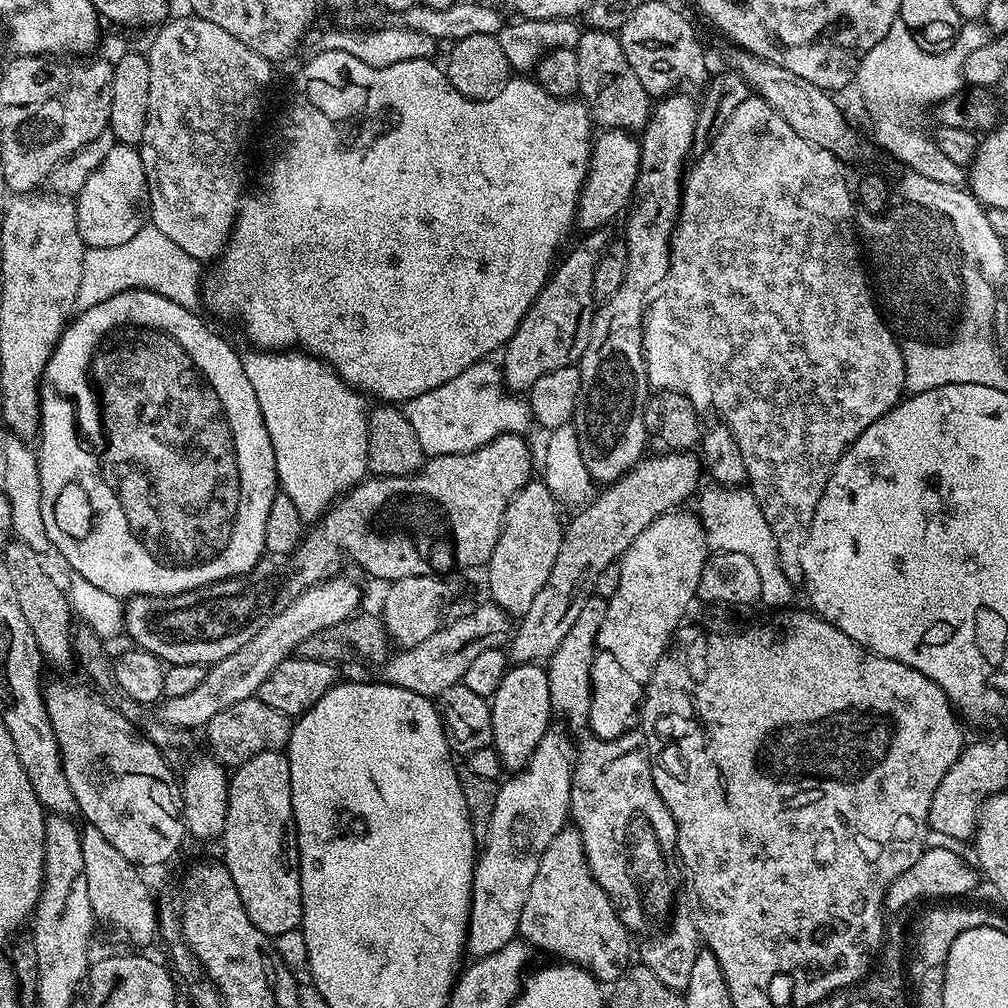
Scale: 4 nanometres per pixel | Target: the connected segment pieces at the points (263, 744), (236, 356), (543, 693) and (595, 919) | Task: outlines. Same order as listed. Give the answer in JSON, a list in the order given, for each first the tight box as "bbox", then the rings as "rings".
[{"bbox":[206,696,293,766],"rings":[[[256,696],[237,702],[229,709],[215,714],[206,725],[208,740],[212,743],[215,759],[224,766],[239,766],[251,756],[263,752],[284,752],[292,733],[293,717],[282,714],[282,710],[274,710],[274,706],[266,706]]]},{"bbox":[38,289,278,598],"rings":[[[130,289],[129,292],[114,294],[114,298],[106,298],[106,302],[98,302],[98,306],[90,306],[90,310],[80,312],[65,328],[56,349],[48,359],[48,365],[44,367],[44,375],[40,385],[40,431],[38,433],[39,467],[41,478],[41,510],[42,522],[49,529],[57,528],[68,536],[55,537],[55,547],[64,551],[64,556],[69,560],[71,571],[82,574],[83,578],[98,586],[101,590],[121,598],[133,596],[173,596],[189,592],[195,588],[201,588],[207,584],[213,584],[219,580],[228,580],[231,576],[247,576],[257,567],[260,555],[265,555],[264,539],[266,538],[266,518],[270,518],[270,506],[278,495],[278,481],[276,478],[276,463],[274,462],[274,446],[270,442],[270,434],[266,430],[266,422],[262,418],[262,410],[258,406],[258,397],[254,395],[254,386],[250,386],[250,378],[246,378],[246,370],[241,353],[235,352],[218,333],[212,328],[207,328],[196,317],[197,313],[191,308],[178,306],[178,302],[170,302],[170,298],[162,298],[162,294],[154,294],[146,290]]]},{"bbox":[490,663,554,774],"rings":[[[539,663],[514,664],[507,669],[507,672],[501,678],[501,684],[490,697],[492,705],[492,743],[491,747],[495,748],[501,765],[509,773],[515,774],[528,765],[528,760],[534,754],[538,742],[550,731],[548,724],[554,719],[552,703],[550,702],[550,682],[548,681],[547,667]]]},{"bbox":[518,826,634,986],"rings":[[[566,826],[556,835],[554,842],[546,846],[542,862],[538,862],[538,874],[534,874],[530,894],[526,894],[526,906],[522,906],[518,936],[533,949],[541,948],[542,951],[549,952],[557,961],[585,968],[604,986],[611,985],[630,967],[631,960],[628,959],[632,956],[632,950],[634,954],[633,937],[616,912],[616,907],[610,902],[606,890],[598,886],[584,853],[582,838],[576,833],[575,827]]]}]

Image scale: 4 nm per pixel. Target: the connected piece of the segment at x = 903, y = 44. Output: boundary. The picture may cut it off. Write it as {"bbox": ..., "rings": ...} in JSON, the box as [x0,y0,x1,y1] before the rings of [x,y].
{"bbox":[854,18,990,188],"rings":[[[898,18],[890,30],[886,30],[886,38],[882,38],[882,42],[878,42],[878,46],[874,46],[866,58],[862,58],[856,71],[854,88],[860,91],[864,99],[865,110],[876,119],[874,135],[891,149],[893,161],[904,168],[918,170],[918,174],[923,174],[925,178],[934,178],[934,182],[944,182],[946,186],[959,188],[965,183],[965,169],[938,150],[930,132],[924,128],[911,128],[908,120],[918,119],[928,107],[929,111],[965,87],[963,62],[974,50],[987,44],[989,39],[990,33],[983,23],[964,22],[950,50],[927,52],[918,46],[910,30]]]}

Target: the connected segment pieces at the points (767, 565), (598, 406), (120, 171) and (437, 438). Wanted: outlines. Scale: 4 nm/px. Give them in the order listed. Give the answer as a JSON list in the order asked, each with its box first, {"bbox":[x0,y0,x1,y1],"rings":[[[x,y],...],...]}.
[{"bbox":[698,486,796,608],"rings":[[[711,486],[699,495],[698,519],[704,528],[705,540],[711,553],[736,553],[742,554],[752,561],[759,578],[759,594],[761,605],[770,608],[782,608],[794,598],[796,586],[786,578],[778,558],[777,543],[773,530],[766,522],[761,507],[758,506],[756,496],[751,489],[741,486],[726,488]]]},{"bbox":[574,90,697,486],"rings":[[[677,90],[671,95],[657,99],[648,113],[648,124],[642,129],[642,135],[639,137],[640,176],[636,180],[634,199],[626,212],[628,221],[624,224],[623,251],[626,253],[626,263],[622,286],[618,286],[618,290],[614,290],[611,298],[603,301],[595,309],[590,338],[586,342],[586,350],[578,365],[580,397],[576,403],[574,417],[576,436],[579,438],[582,462],[592,475],[593,481],[600,486],[612,485],[636,467],[645,455],[644,447],[650,441],[644,421],[644,408],[650,399],[650,385],[644,361],[644,310],[654,289],[666,278],[670,266],[672,231],[675,230],[676,221],[680,218],[682,181],[685,179],[686,165],[689,163],[688,151],[696,144],[697,107],[695,99],[691,100],[684,90]]]},{"bbox":[74,142,150,248],"rings":[[[116,142],[102,164],[90,172],[74,203],[78,234],[88,248],[122,246],[122,242],[134,238],[150,216],[146,170],[142,166],[139,147]]]},{"bbox":[405,361,532,456],"rings":[[[476,361],[442,386],[405,403],[405,416],[414,427],[414,434],[417,434],[426,456],[468,453],[498,436],[527,433],[532,424],[531,408],[521,397],[508,392],[501,367],[492,362]]]}]

